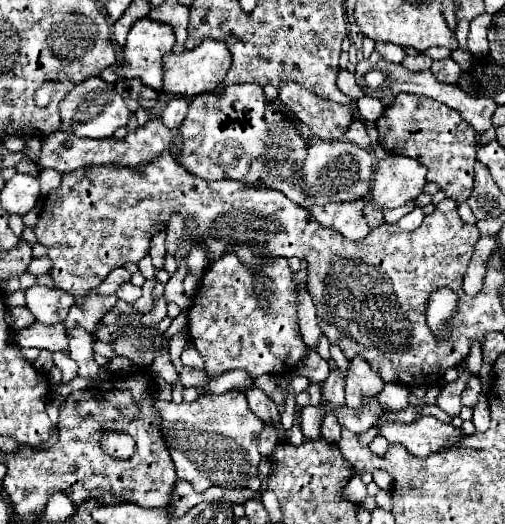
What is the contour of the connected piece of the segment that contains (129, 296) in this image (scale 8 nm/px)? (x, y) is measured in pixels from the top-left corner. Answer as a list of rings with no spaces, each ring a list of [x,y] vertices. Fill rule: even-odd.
[[[127,282],[127,284],[121,284],[121,286],[119,286],[117,296],[119,296],[121,300],[125,300],[127,304],[133,304],[133,302],[141,296],[141,288],[135,286],[135,284],[131,284],[131,282]]]

